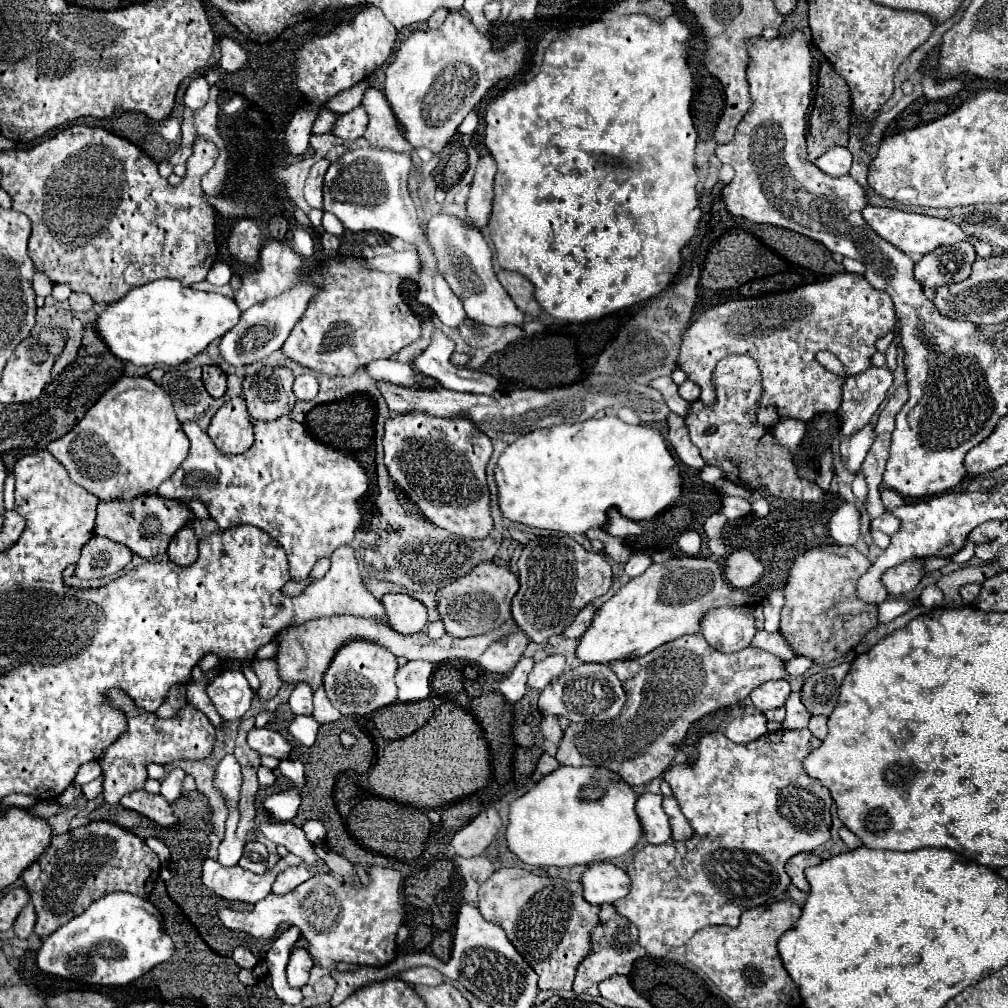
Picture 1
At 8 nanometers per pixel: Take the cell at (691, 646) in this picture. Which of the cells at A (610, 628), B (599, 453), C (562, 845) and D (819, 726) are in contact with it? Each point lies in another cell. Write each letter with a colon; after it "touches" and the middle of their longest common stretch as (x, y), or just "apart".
A: touches (654, 649)
B: apart
C: touches (604, 767)
D: apart

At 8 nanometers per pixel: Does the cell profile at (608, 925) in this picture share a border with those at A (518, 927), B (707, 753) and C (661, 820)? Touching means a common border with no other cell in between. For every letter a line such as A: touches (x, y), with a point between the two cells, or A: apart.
A: touches (591, 948)
B: touches (634, 924)
C: apart

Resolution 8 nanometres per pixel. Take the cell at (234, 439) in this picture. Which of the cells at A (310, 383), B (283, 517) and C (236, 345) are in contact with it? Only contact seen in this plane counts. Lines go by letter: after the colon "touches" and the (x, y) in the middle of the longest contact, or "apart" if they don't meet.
A: apart
B: touches (232, 453)
C: apart

